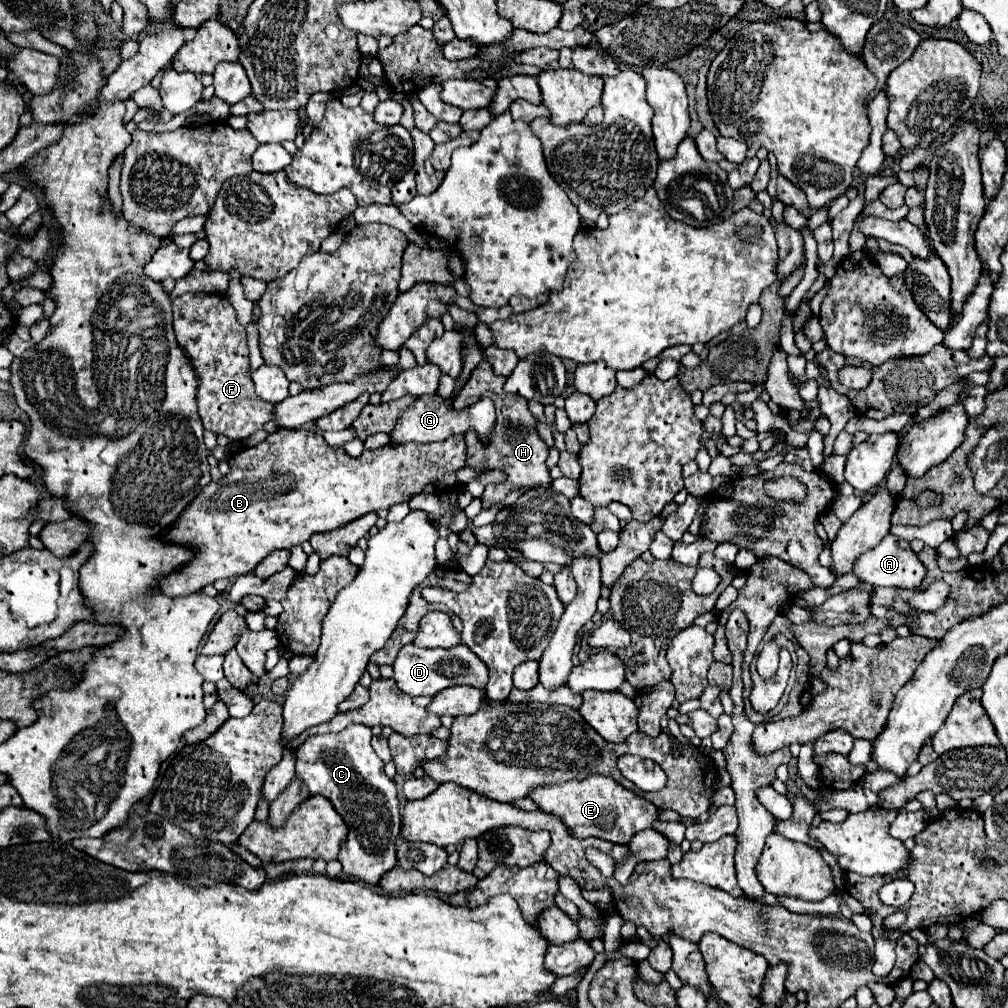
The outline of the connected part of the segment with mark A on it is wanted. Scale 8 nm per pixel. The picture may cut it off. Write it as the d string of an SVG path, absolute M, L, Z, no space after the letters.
M888 534L876 548L872 548L870 552L864 552L856 560L852 574L858 576L860 582L866 582L866 584L872 584L872 586L892 586L892 588L914 590L924 580L926 568L922 566L918 556L910 550L910 544L906 540L900 540L892 534Z

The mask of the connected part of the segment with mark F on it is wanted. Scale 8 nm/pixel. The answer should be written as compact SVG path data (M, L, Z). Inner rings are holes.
M184 294L174 300L174 332L178 342L190 354L196 376L200 378L198 388L198 414L206 430L214 434L224 434L230 440L246 440L256 430L260 430L266 422L272 420L274 406L256 398L254 382L250 378L250 360L246 346L246 330L238 324L236 312L226 296L220 294Z

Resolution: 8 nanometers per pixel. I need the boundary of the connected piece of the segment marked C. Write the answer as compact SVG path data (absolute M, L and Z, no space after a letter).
M362 724L346 726L338 734L310 736L296 750L296 778L300 778L308 786L312 796L320 794L328 798L348 826L348 836L342 842L342 848L338 854L344 874L360 878L366 884L378 888L378 880L396 866L396 842L400 836L400 806L398 806L396 784L384 774L384 762L372 752L370 740L372 740L372 730Z

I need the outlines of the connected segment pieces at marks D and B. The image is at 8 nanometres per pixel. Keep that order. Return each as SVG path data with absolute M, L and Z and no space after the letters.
M406 644L398 652L392 670L394 670L392 678L396 686L410 696L436 696L440 690L458 684L466 684L474 688L484 688L488 684L486 664L464 644L454 648L430 648L430 650L418 648L414 644Z
M280 428L278 432L268 434L258 446L232 452L228 464L230 472L220 482L204 486L198 498L182 512L174 528L166 534L168 540L194 548L194 560L160 582L162 592L168 596L194 594L220 578L248 574L274 550L290 550L316 532L342 528L368 512L380 512L398 502L408 502L420 492L462 488L462 482L456 480L456 470L466 466L466 444L464 436L452 436L436 444L386 444L378 450L364 450L360 456L352 458L342 448L330 448L316 430Z

